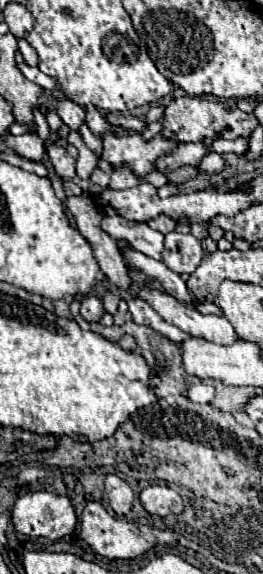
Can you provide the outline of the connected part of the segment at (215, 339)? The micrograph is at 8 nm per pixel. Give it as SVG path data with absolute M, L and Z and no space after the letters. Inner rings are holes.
M142 289L138 291L138 297L142 297L148 305L154 307L154 311L166 321L188 333L196 339L206 339L218 345L230 345L238 339L234 327L226 317L216 315L202 315L196 309L188 309L180 305L172 295L160 293L156 289Z

